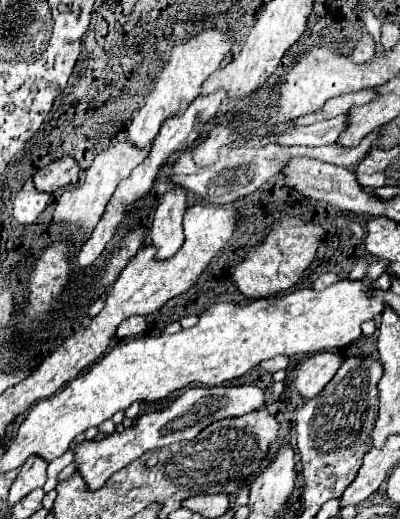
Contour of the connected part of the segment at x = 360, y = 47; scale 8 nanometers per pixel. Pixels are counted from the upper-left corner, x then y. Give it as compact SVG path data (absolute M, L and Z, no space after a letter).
M362 33L362 39L358 41L358 45L354 49L354 61L356 63L366 63L366 61L370 61L374 57L376 57L374 39L368 33Z

